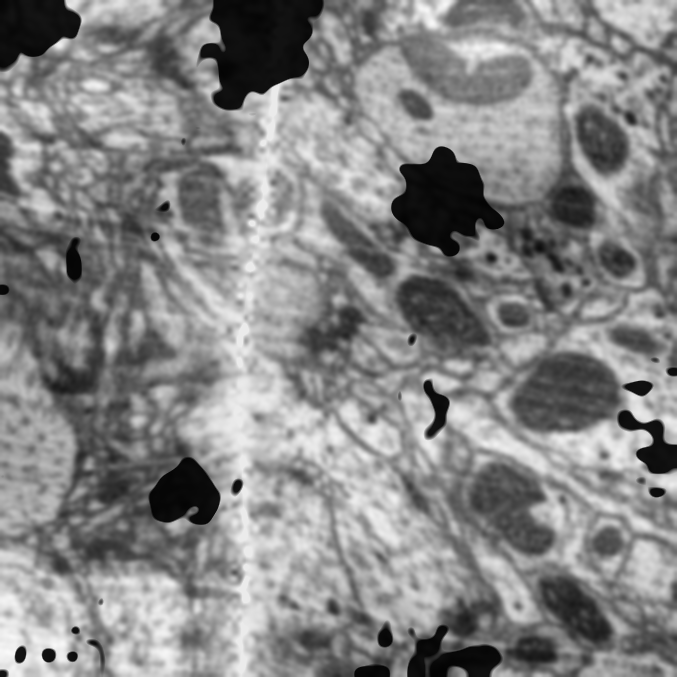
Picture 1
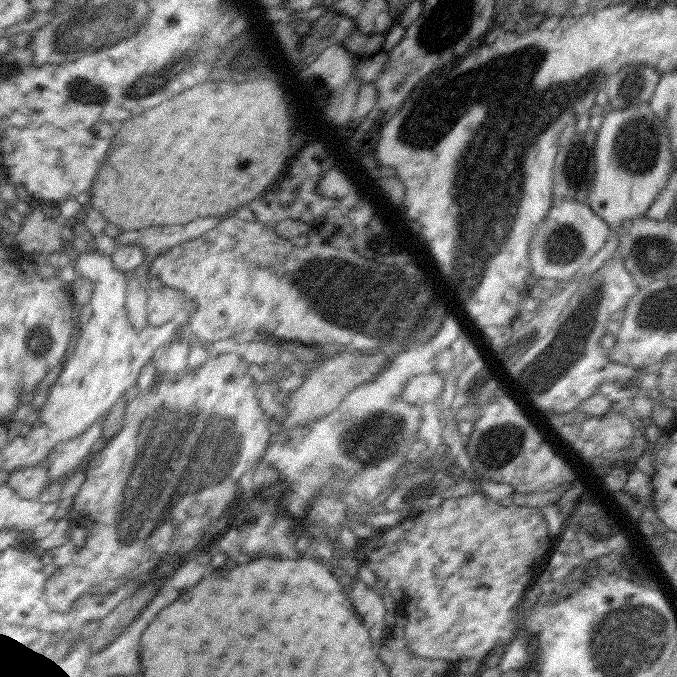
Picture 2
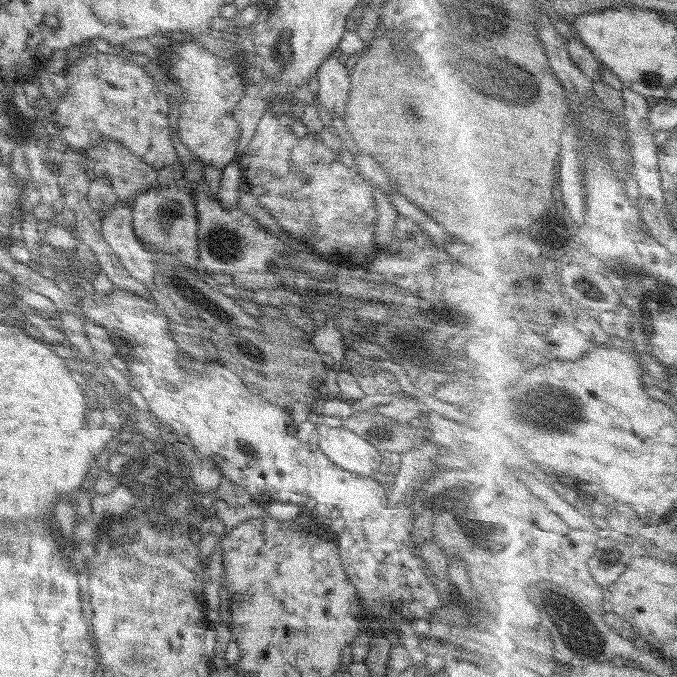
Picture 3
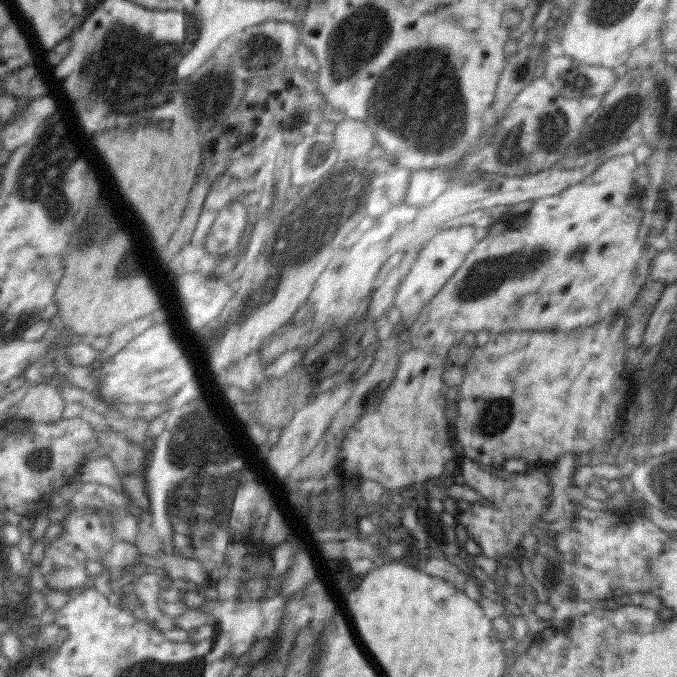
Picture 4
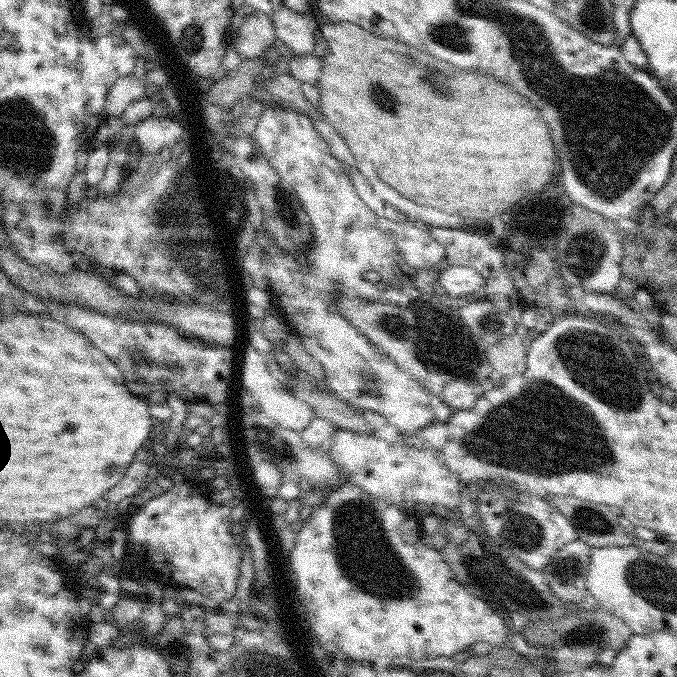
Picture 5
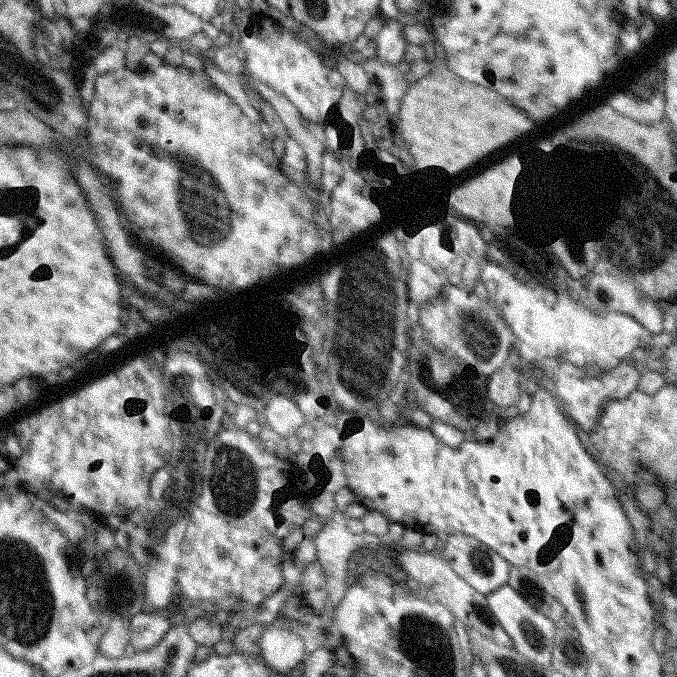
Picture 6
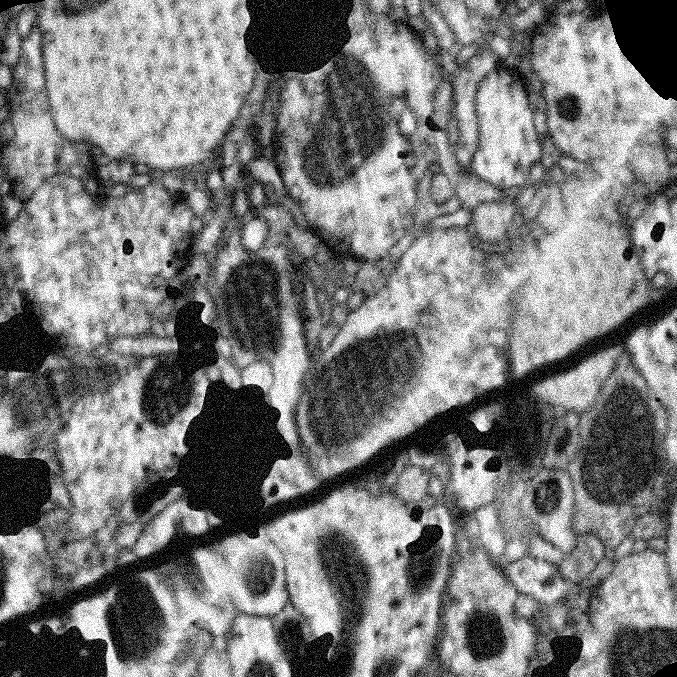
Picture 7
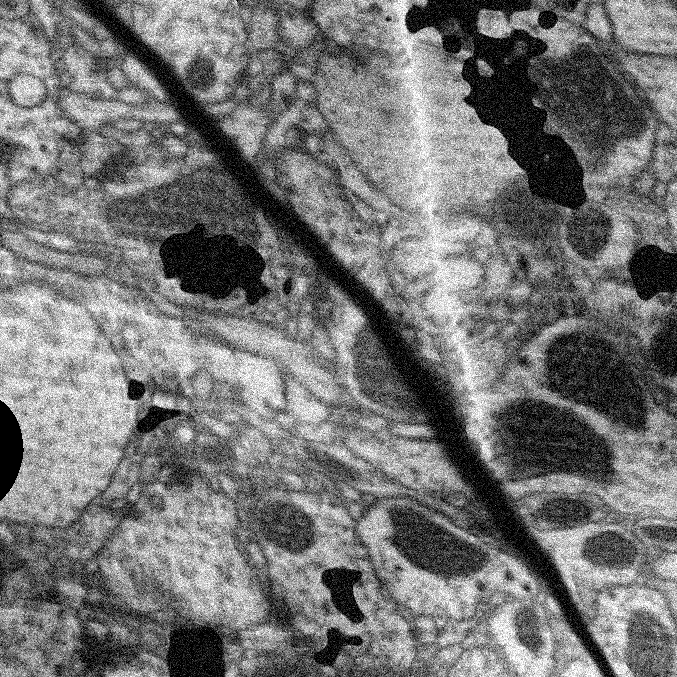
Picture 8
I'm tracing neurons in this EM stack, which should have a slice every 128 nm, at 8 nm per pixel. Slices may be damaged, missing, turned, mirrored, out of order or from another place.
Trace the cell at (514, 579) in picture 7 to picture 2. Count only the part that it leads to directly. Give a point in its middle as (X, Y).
(372, 10)

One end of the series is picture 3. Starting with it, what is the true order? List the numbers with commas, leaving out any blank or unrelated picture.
3, 1, 4, 5, 8, 2, 7, 6

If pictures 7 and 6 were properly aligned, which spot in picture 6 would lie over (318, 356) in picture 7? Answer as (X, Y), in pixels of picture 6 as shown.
(315, 328)

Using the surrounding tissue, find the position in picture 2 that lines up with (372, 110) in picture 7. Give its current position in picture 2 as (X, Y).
(147, 479)

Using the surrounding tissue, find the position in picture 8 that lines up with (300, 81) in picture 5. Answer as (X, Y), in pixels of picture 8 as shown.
(297, 89)

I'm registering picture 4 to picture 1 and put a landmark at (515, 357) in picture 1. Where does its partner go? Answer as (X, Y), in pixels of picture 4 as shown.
(371, 143)

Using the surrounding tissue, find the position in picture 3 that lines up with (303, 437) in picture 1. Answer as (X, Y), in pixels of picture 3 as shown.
(293, 468)

